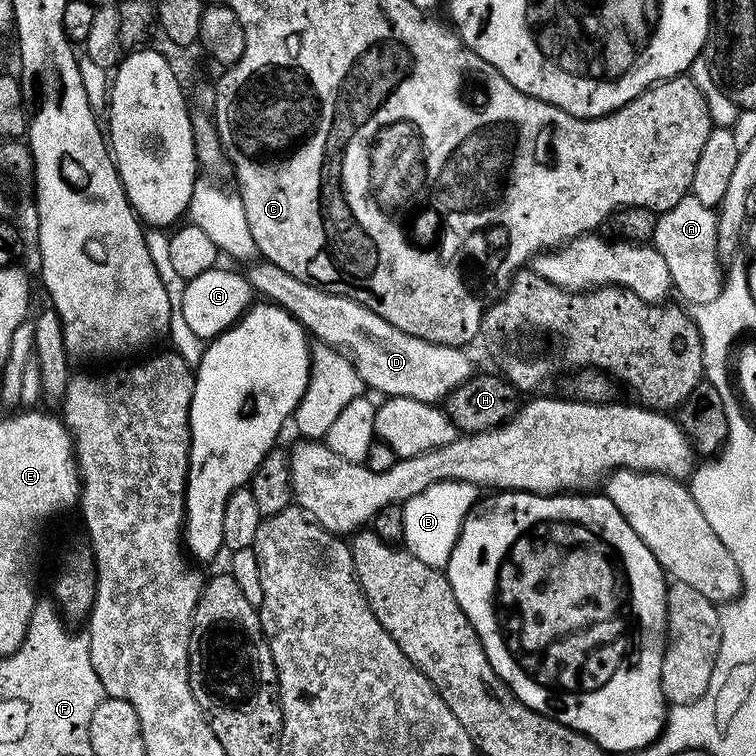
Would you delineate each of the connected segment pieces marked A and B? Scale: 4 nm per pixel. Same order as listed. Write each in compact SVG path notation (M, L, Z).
M691 194L684 196L678 206L657 215L652 240L662 258L666 258L673 289L679 292L680 288L681 294L689 300L689 305L709 304L718 298L725 277L718 254L718 226L713 209L707 208Z
M443 480L437 484L426 486L420 494L414 494L412 498L404 501L404 538L403 547L412 552L426 566L447 569L448 559L456 545L456 539L460 537L460 531L464 525L464 519L473 511L472 507L476 504L476 499L482 495L481 489L477 485L466 482L465 480Z

